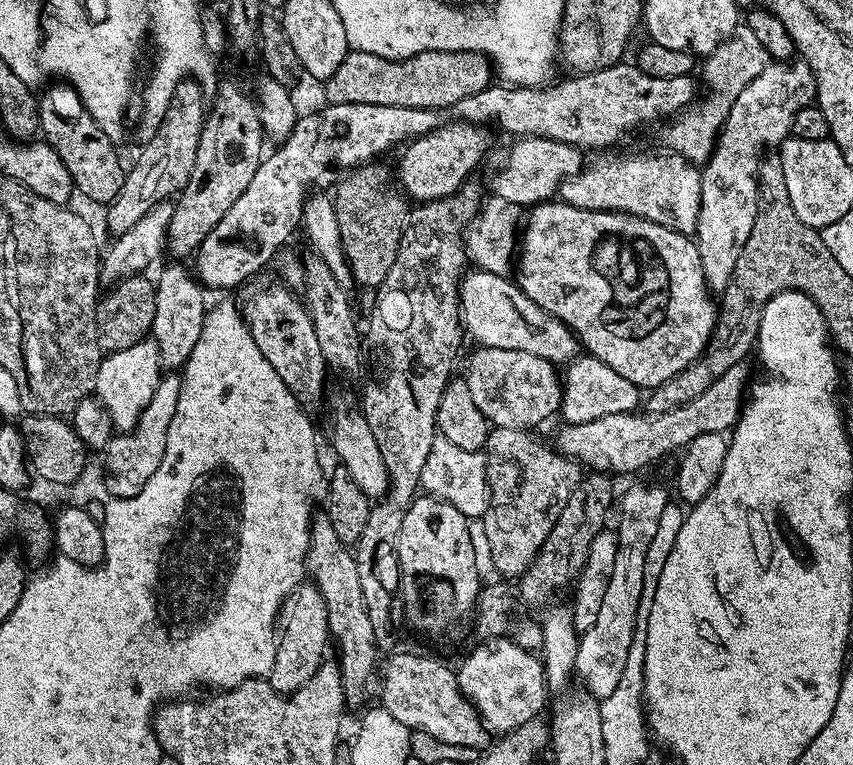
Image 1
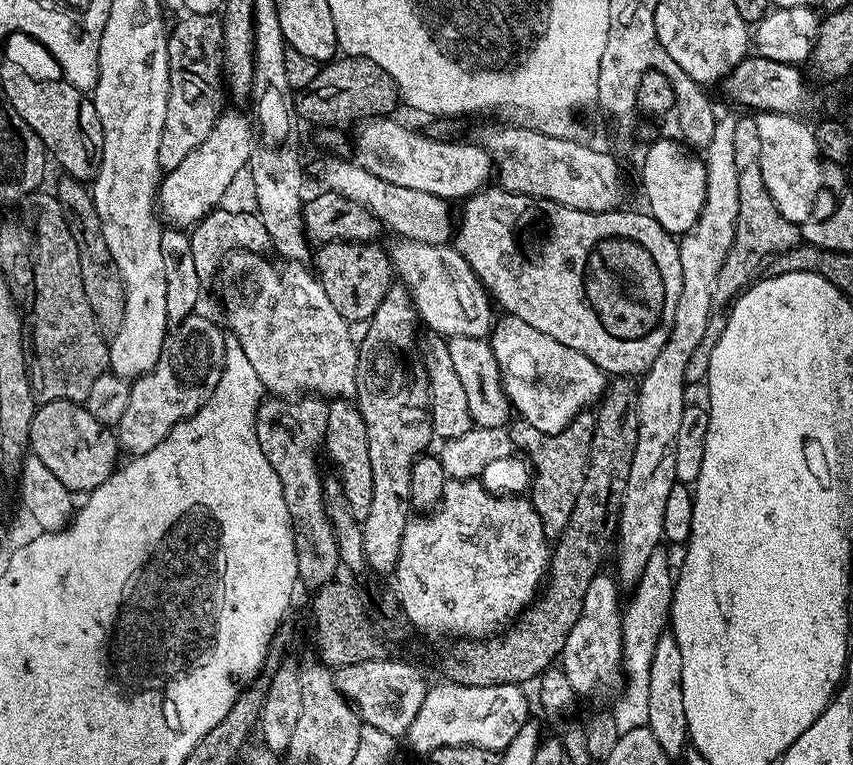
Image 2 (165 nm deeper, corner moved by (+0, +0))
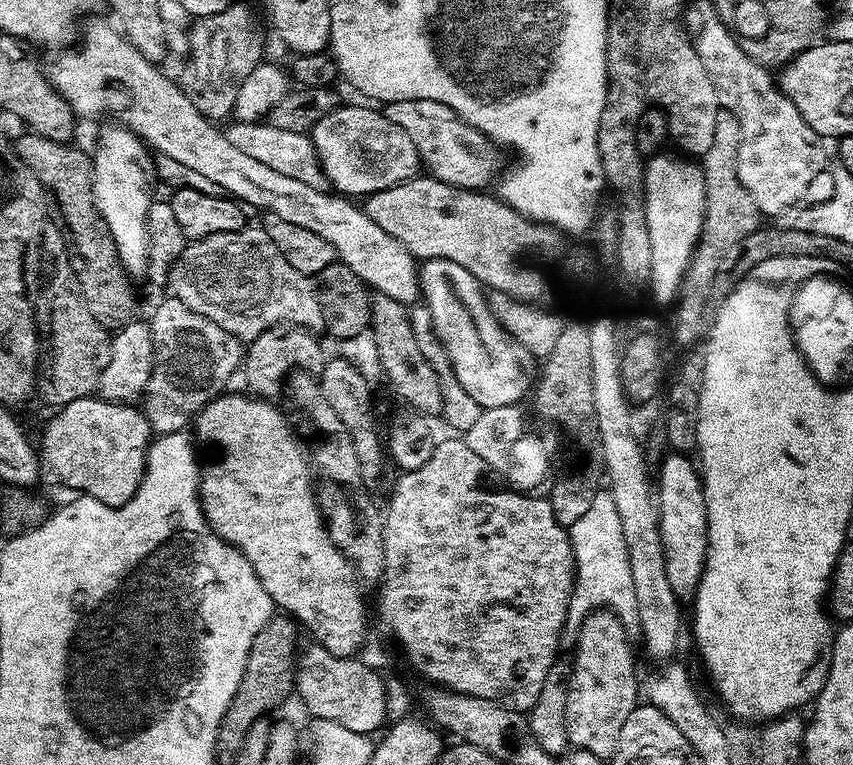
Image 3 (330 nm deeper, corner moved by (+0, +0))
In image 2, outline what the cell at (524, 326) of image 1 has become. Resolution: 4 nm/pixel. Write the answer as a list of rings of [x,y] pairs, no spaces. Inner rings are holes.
[[[401,239],[390,248],[395,275],[402,279],[416,304],[419,319],[429,333],[451,338],[484,338],[494,327],[494,301],[484,289],[484,283],[474,274],[470,262],[448,244],[420,244],[417,240]]]

